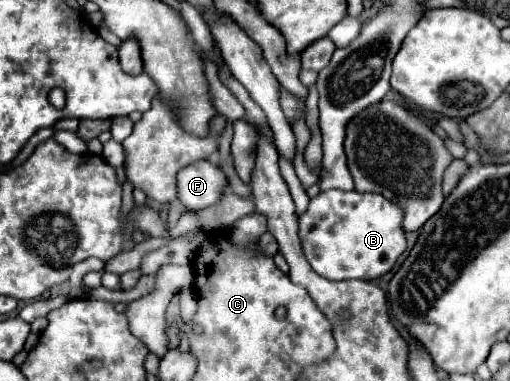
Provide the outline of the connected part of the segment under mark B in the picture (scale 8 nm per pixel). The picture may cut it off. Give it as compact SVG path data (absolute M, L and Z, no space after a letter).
M329 189L311 199L309 209L299 219L301 249L313 267L325 279L377 279L393 269L405 251L405 231L401 229L403 211L377 193L357 193Z

